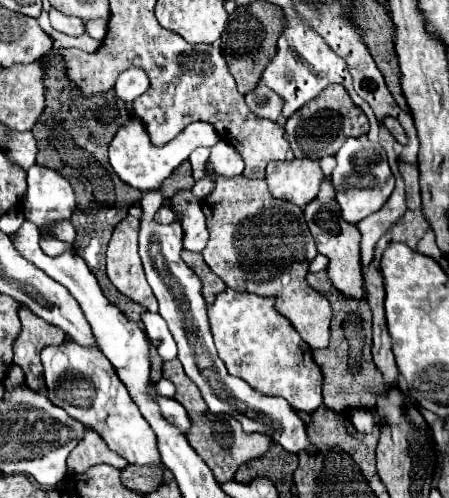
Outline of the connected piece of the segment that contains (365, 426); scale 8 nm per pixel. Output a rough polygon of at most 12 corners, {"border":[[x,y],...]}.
{"border":[[352,409],[350,421],[358,433],[372,433],[372,413]]}

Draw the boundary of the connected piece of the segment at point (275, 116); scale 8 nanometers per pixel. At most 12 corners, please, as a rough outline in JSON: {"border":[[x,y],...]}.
{"border":[[258,85],[246,95],[256,115],[280,121],[282,99]]}

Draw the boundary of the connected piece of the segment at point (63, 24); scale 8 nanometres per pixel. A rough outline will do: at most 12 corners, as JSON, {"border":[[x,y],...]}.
{"border":[[50,9],[54,29],[66,35],[85,32],[83,21]]}

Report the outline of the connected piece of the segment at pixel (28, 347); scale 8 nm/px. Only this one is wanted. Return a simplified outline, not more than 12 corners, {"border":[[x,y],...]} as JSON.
{"border":[[20,307],[14,363],[26,383],[44,391],[40,351],[66,335]]}

